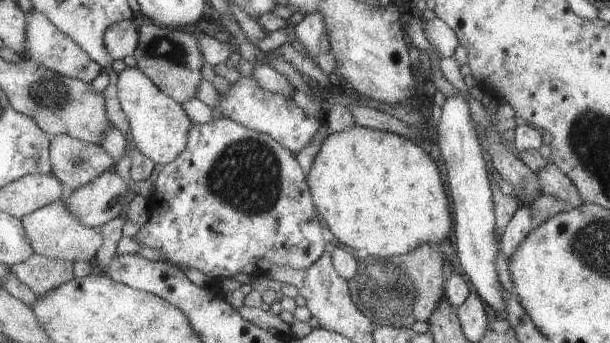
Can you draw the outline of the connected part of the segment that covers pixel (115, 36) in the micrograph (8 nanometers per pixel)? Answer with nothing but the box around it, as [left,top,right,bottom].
[105,20,141,59]

